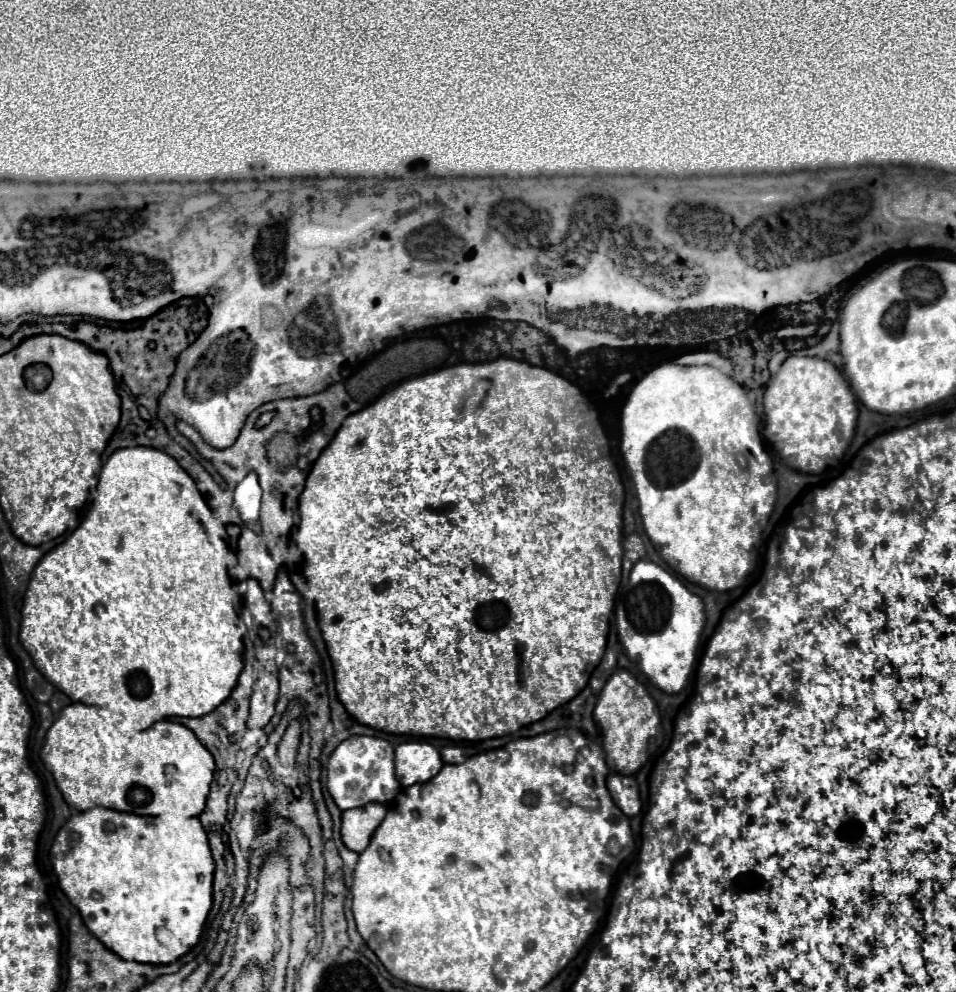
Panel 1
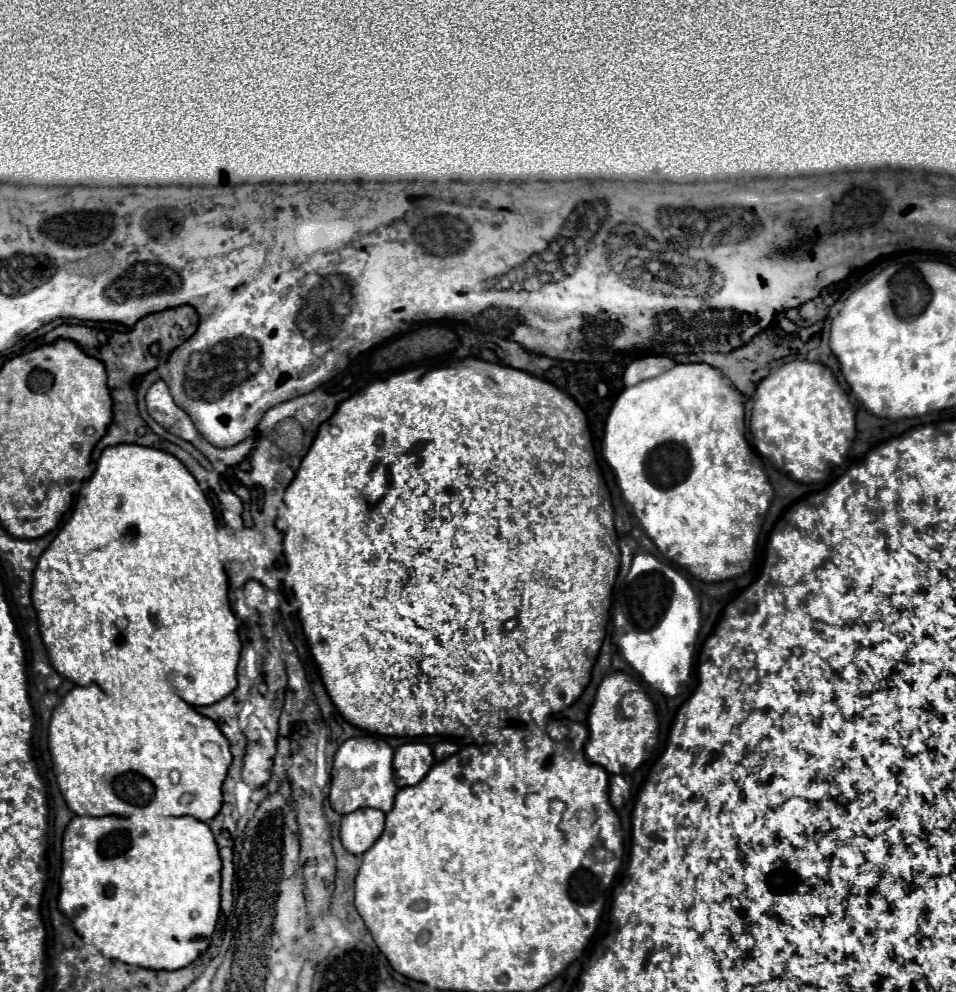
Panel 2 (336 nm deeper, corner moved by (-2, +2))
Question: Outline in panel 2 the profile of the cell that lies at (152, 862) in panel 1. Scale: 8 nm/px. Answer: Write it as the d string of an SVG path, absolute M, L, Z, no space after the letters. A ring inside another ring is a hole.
M74 816L70 824L64 830L64 840L62 840L62 873L60 874L60 898L58 898L58 908L72 920L72 926L76 932L84 938L90 940L104 956L140 966L140 968L150 968L150 970L180 970L188 964L192 964L208 946L220 916L220 856L218 856L218 846L214 840L212 830L206 826L206 822L200 822L192 816L178 816L178 818L162 818L156 820L154 826L150 828L134 828L128 826L128 838L120 836L118 830L124 826L124 820L118 816L102 816L102 818L80 818ZM106 836L114 836L118 846L100 846L100 842Z

